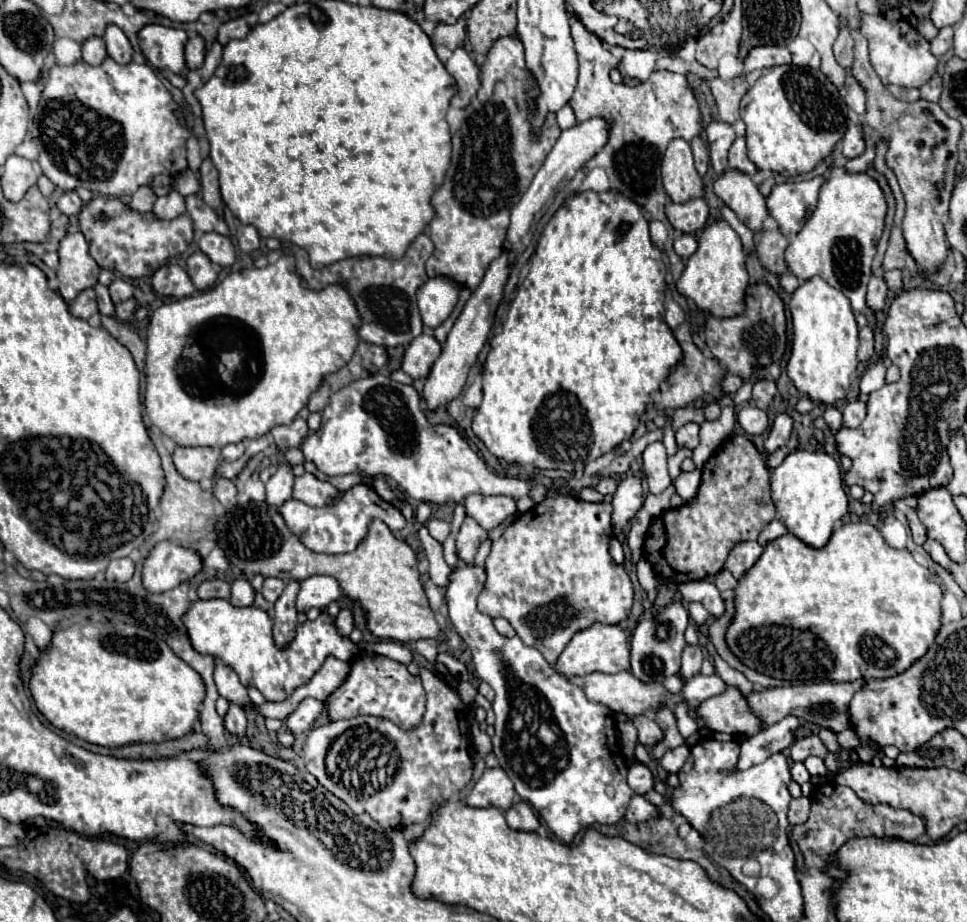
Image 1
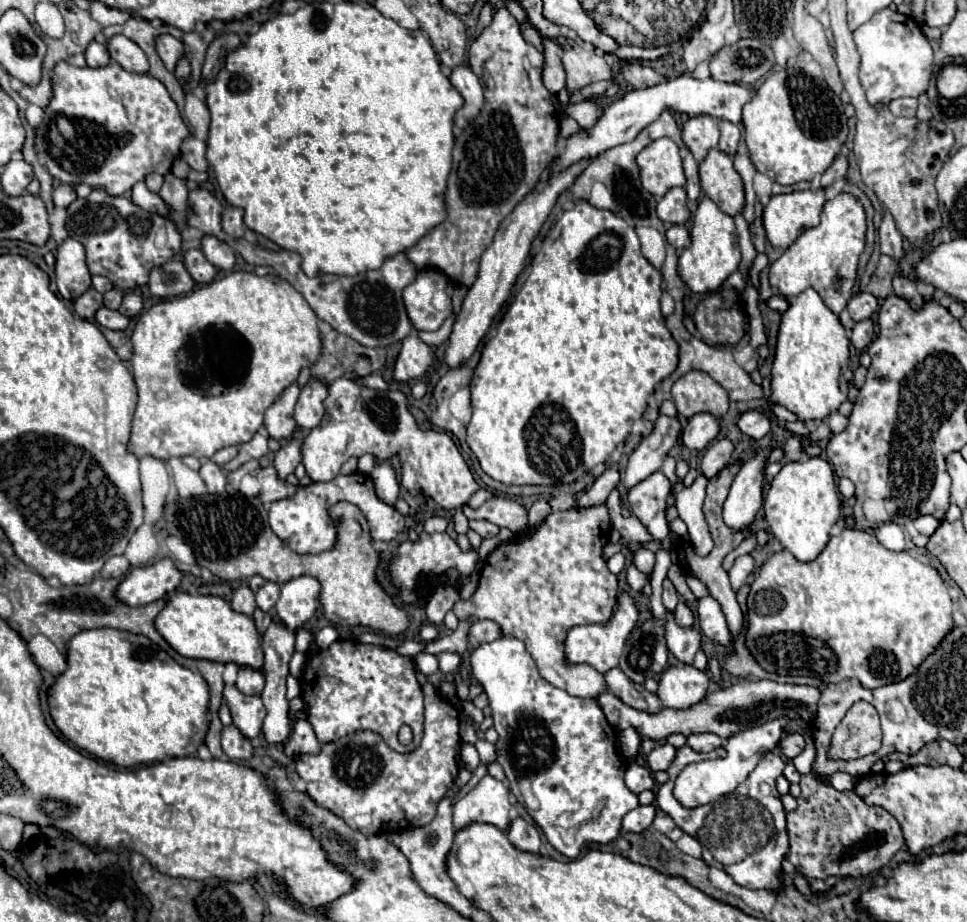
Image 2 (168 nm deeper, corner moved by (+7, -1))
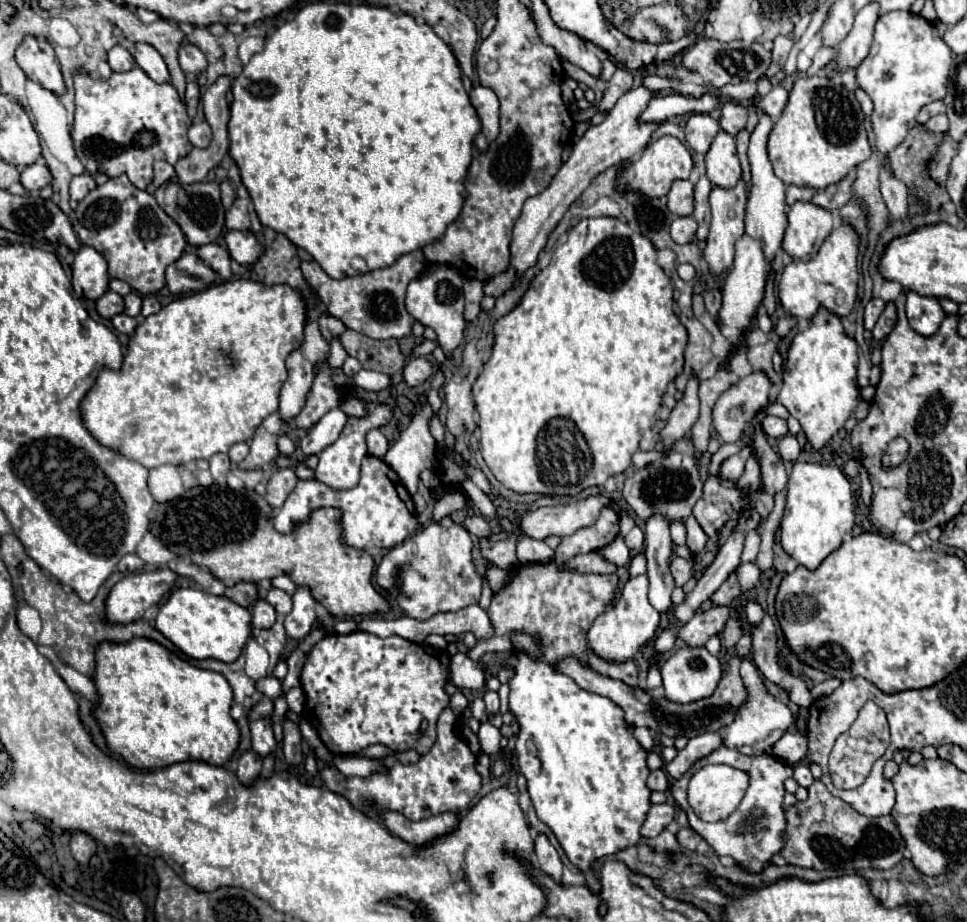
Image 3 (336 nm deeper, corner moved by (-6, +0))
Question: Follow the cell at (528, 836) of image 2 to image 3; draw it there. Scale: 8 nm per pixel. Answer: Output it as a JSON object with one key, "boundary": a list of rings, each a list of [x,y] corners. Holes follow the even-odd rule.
{"boundary":[[[539,833],[535,837],[535,849],[533,849],[535,857],[537,857],[537,865],[541,867],[543,873],[547,873],[549,877],[553,877],[555,881],[561,881],[561,859],[555,851],[555,847],[549,843],[549,839]]]}

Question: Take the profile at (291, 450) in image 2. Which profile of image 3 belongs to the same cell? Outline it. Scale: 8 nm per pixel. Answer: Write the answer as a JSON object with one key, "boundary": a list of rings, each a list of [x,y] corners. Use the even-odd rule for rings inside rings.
{"boundary":[[[333,409],[327,415],[323,415],[301,439],[301,451],[305,455],[319,455],[325,447],[329,447],[341,435],[345,419],[347,415],[341,409]]]}

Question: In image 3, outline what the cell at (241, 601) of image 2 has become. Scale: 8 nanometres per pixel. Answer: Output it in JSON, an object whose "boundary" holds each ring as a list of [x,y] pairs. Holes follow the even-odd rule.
{"boundary":[[[263,599],[255,601],[251,611],[253,611],[253,627],[255,629],[267,629],[275,623],[275,609],[267,601],[263,601]]]}

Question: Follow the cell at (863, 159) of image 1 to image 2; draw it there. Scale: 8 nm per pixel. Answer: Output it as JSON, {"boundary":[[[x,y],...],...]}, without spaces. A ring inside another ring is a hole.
{"boundary":[[[804,190],[772,196],[764,208],[766,238],[774,248],[788,248],[804,230],[820,224],[824,190]]]}

